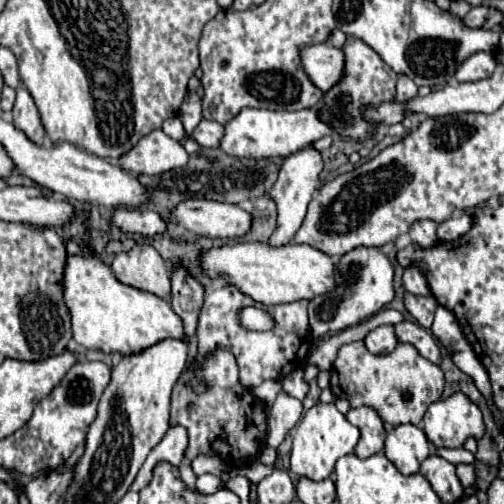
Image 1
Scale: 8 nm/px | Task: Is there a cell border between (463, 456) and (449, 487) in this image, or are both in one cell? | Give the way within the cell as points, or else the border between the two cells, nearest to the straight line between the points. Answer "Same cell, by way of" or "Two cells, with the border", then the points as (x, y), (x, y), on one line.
Two cells, with the border (435, 449), (437, 455), (444, 457), (445, 459), (447, 459), (447, 461), (450, 461), (451, 463), (453, 463), (453, 465), (456, 466)

